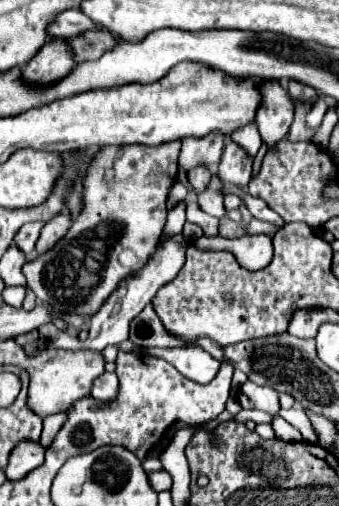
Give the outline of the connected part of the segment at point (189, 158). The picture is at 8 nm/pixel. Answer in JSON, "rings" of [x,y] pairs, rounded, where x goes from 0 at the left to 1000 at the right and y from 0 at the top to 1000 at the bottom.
{"rings":[[[631,259],[631,267],[608,267],[602,275],[537,275],[525,326],[549,338],[566,334],[572,326],[631,330],[649,322],[655,291],[661,291],[661,267],[643,267],[643,259]]]}

